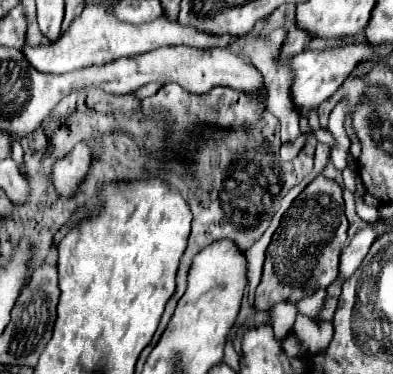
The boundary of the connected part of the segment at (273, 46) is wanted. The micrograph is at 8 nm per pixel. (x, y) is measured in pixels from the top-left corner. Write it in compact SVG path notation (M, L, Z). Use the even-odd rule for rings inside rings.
M281 29L279 31L273 31L269 37L251 35L245 41L245 53L247 53L247 57L251 59L251 63L259 69L259 73L265 79L267 93L269 93L267 111L271 111L281 121L281 141L283 143L289 143L289 141L295 141L301 135L301 131L299 131L299 113L293 109L293 105L289 101L289 87L291 87L289 61L279 61L277 59L277 53L279 53L279 47L281 47L283 39L285 39L285 31L281 31Z

